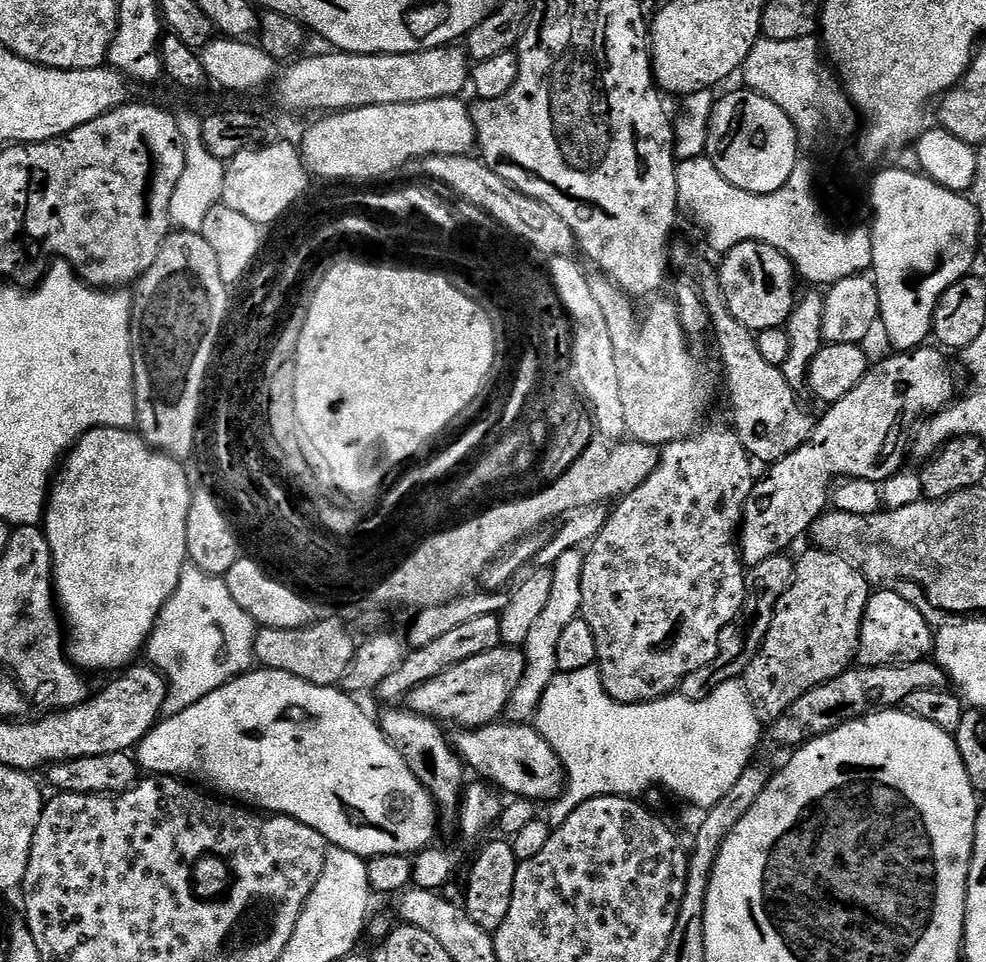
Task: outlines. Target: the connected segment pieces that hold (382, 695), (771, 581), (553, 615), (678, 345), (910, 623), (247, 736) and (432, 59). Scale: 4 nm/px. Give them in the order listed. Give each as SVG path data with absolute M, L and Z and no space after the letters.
M499 615L475 616L472 621L465 622L463 626L458 626L430 642L430 646L412 648L397 669L382 679L381 684L375 688L374 696L381 700L381 705L395 705L407 698L418 686L422 686L422 682L430 682L430 678L438 678L438 674L450 670L450 666L458 666L458 662L466 662L466 658L486 654L486 650L494 650L501 647L501 644L502 626Z
M784 554L766 558L766 562L758 562L758 566L747 569L748 595L744 598L744 609L733 624L720 632L718 654L714 662L702 666L702 670L694 670L694 674L687 676L680 684L679 695L691 700L701 700L714 694L714 690L718 690L718 686L722 686L727 680L743 677L744 671L764 645L772 616L776 612L776 603L779 602L781 594L792 585L794 564L791 559L788 561L788 558Z
M571 548L552 565L553 584L550 585L550 599L546 602L546 610L542 610L538 622L530 629L526 642L522 646L526 670L522 674L522 682L518 682L518 690L514 690L512 701L506 709L506 716L511 723L523 724L531 721L542 702L542 694L546 694L546 686L555 678L558 666L558 641L570 622L580 616L582 606L582 570L584 569L584 552L580 548Z
M603 274L593 275L591 282L594 298L598 298L602 314L606 314L610 338L614 338L614 363L618 366L618 383L622 385L627 435L641 444L653 446L672 444L691 436L705 423L704 415L712 404L716 384L707 366L688 345L690 336L680 322L679 308L671 299L657 299L639 328L633 301L619 284Z
M873 591L868 597L868 605L864 611L860 649L856 652L856 660L866 668L881 668L891 664L909 664L925 659L934 648L934 628L928 623L930 623L929 617L923 616L913 604L906 602L906 598L902 598L897 592Z
M261 667L259 670L249 670L244 675L237 676L226 686L214 690L214 694L206 694L206 698L194 702L194 706L190 706L173 716L165 715L155 728L151 728L145 734L135 749L136 763L145 773L157 776L174 776L185 782L195 782L213 793L223 794L225 797L235 798L237 801L247 802L249 805L257 804L257 806L252 806L263 810L265 813L292 816L298 822L318 830L318 834L322 834L331 847L350 850L365 858L381 856L382 854L412 856L417 852L422 852L435 841L432 839L436 836L436 824L438 825L436 802L432 795L424 789L419 778L410 770L410 766L406 766L402 754L398 754L398 750L394 750L392 743L386 739L379 723L373 717L371 720L355 702L357 701L351 695L336 686L331 688L314 686L302 678L294 678L294 674L286 674L282 670L266 667Z
M460 46L389 56L358 56L339 50L329 53L329 56L305 55L279 73L276 87L284 105L306 112L321 108L321 113L335 114L375 104L413 104L447 96L459 97L460 91L470 84L470 57Z

